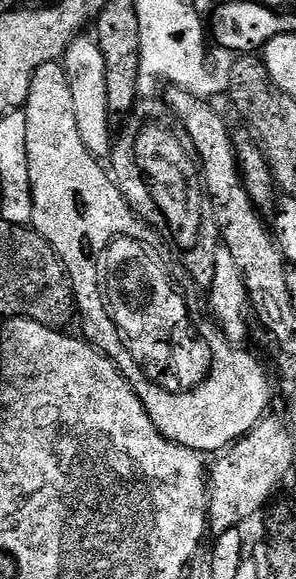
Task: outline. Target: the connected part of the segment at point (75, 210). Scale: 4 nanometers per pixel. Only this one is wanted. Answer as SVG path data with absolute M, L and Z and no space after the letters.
M61 62L40 65L40 69L36 69L24 110L28 121L28 177L32 181L32 226L48 241L48 245L52 245L52 249L70 275L70 284L74 287L76 311L80 319L82 315L81 334L91 347L98 348L120 368L122 375L140 397L148 417L152 417L152 425L156 425L156 429L168 441L184 445L199 453L225 451L230 444L243 439L269 412L266 410L270 407L270 375L266 372L265 365L252 352L242 351L246 349L231 350L234 351L231 355L221 353L217 358L217 367L210 383L206 383L197 394L181 398L174 398L152 381L148 381L142 367L131 361L127 355L123 334L114 324L110 308L106 306L106 296L100 282L100 264L106 246L114 239L135 239L145 247L158 249L163 246L162 238L128 206L117 183L108 174L107 168L105 166L102 168L99 160L95 159L92 153L88 153L84 141L80 141L80 129L76 129L76 113L72 110L72 89L68 89L66 68Z

